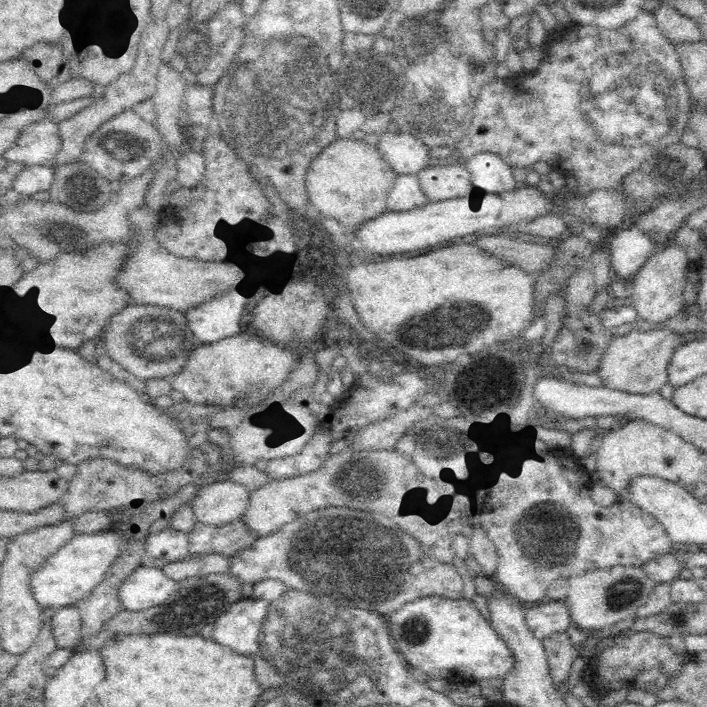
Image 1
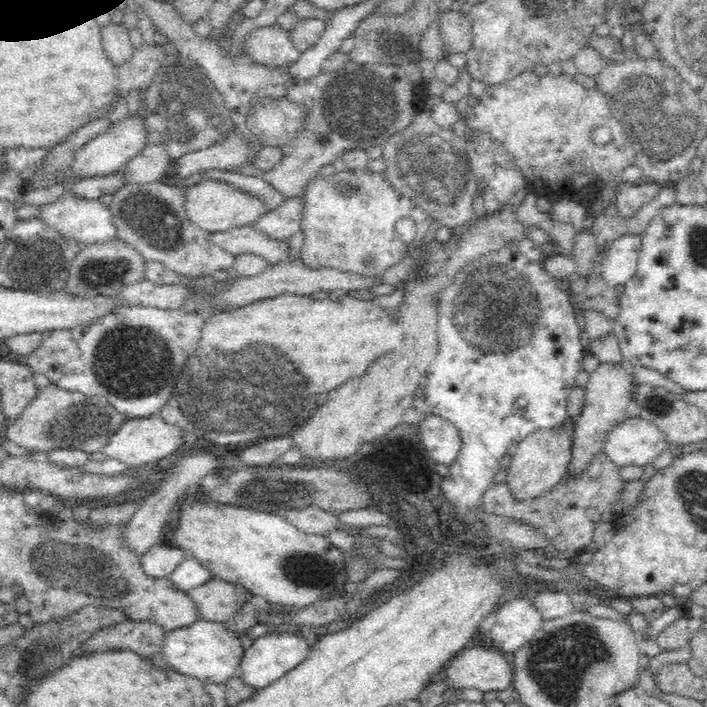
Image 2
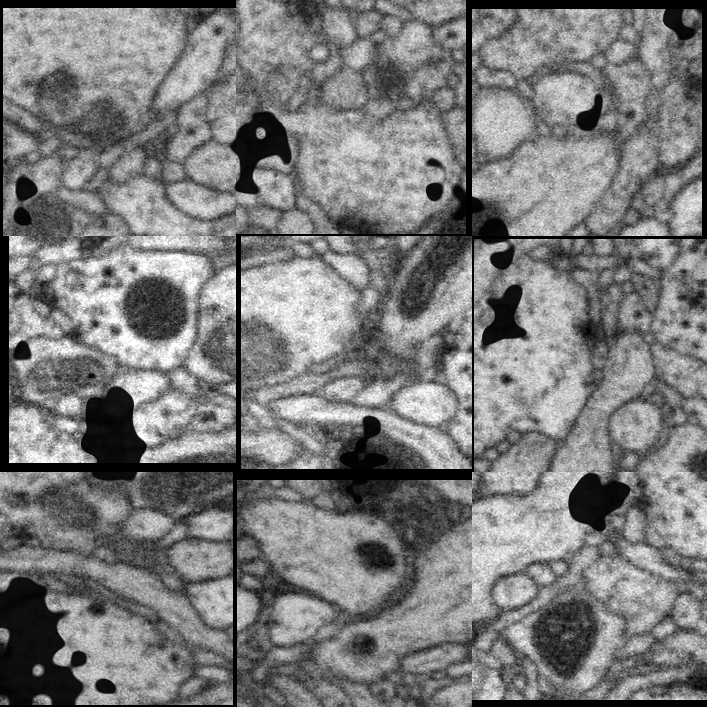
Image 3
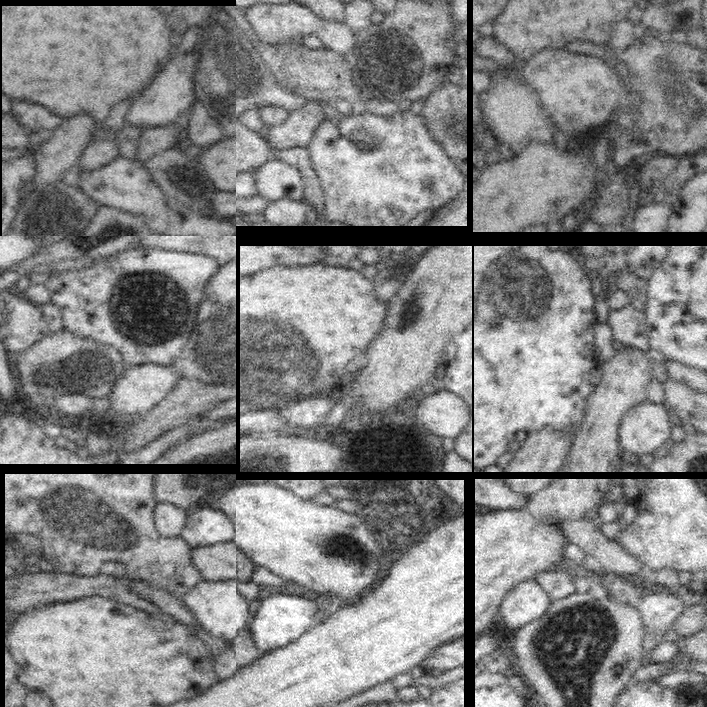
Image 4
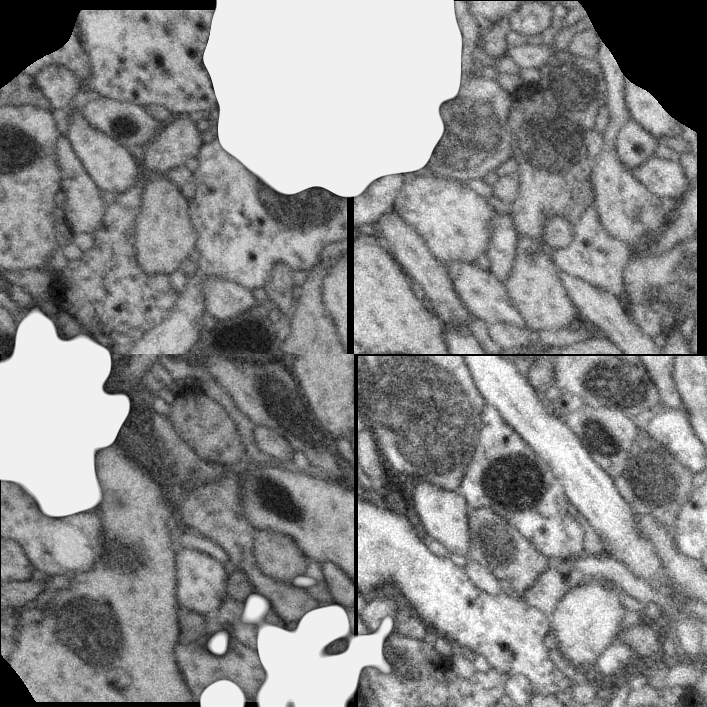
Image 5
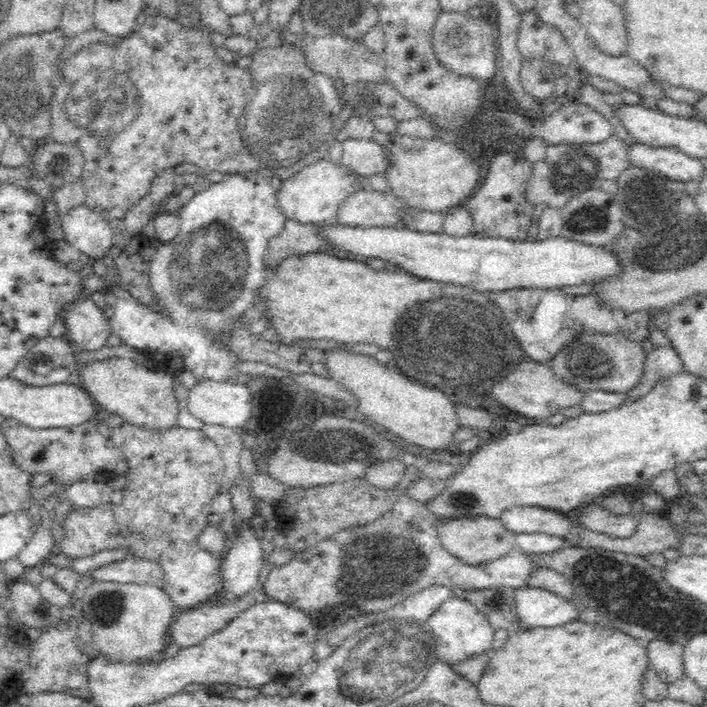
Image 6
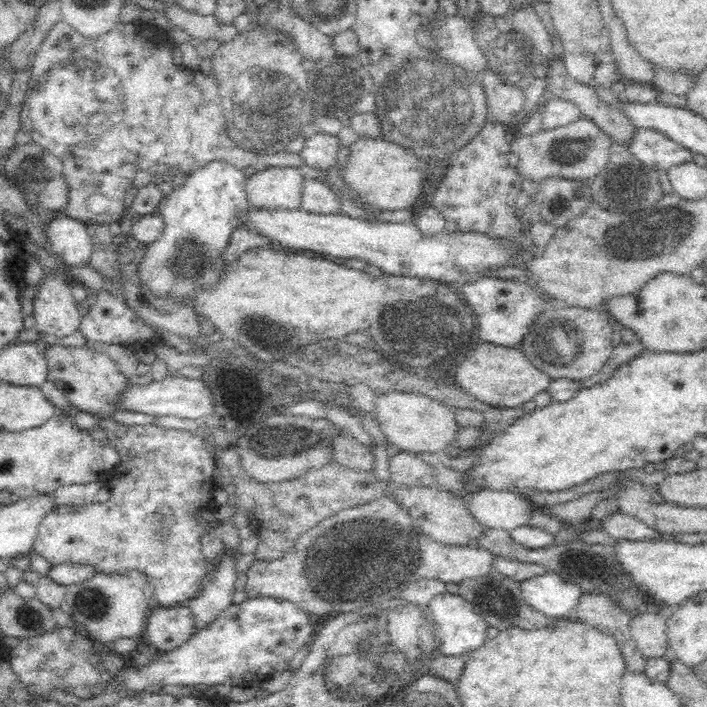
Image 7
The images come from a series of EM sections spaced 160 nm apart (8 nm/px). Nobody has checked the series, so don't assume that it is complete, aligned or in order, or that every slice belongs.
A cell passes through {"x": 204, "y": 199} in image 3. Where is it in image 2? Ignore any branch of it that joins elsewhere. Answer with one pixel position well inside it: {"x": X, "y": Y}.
{"x": 273, "y": 250}

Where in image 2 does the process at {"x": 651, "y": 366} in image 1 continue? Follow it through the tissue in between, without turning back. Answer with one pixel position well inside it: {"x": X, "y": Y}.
{"x": 544, "y": 459}

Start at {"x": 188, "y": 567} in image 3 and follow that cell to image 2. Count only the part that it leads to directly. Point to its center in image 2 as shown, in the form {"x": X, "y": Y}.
{"x": 218, "y": 600}

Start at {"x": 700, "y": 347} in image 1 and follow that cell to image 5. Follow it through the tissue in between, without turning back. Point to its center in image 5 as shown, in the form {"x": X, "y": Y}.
{"x": 129, "y": 124}

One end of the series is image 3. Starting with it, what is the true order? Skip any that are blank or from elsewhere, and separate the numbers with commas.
3, 4, 2, 5, 6, 7, 1

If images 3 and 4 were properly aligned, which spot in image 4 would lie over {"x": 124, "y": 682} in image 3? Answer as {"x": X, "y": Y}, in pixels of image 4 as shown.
{"x": 131, "y": 686}

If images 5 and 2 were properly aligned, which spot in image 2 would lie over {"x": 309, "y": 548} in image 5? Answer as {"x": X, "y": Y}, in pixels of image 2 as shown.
{"x": 214, "y": 560}

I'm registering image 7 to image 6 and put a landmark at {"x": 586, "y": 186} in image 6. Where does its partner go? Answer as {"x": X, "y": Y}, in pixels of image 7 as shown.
{"x": 561, "y": 176}

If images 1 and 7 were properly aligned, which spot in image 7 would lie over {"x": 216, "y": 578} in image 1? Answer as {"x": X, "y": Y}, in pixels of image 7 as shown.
{"x": 490, "y": 578}

